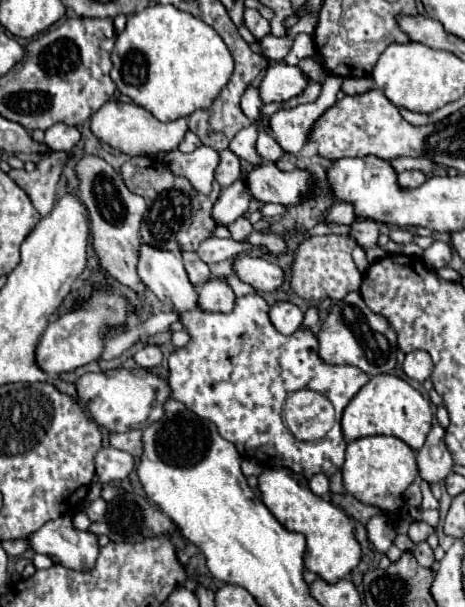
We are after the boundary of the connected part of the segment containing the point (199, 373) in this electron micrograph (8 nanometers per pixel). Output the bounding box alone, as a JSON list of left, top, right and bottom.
[137,243,369,479]

